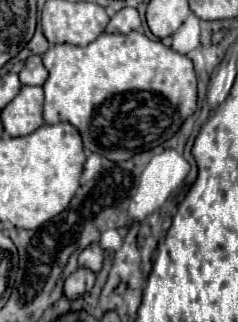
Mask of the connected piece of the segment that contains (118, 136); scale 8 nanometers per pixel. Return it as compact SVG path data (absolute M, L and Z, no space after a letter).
M104 32L84 48L54 44L42 60L48 70L44 122L70 122L82 134L86 150L112 162L154 150L196 112L198 96L192 60L142 32Z

